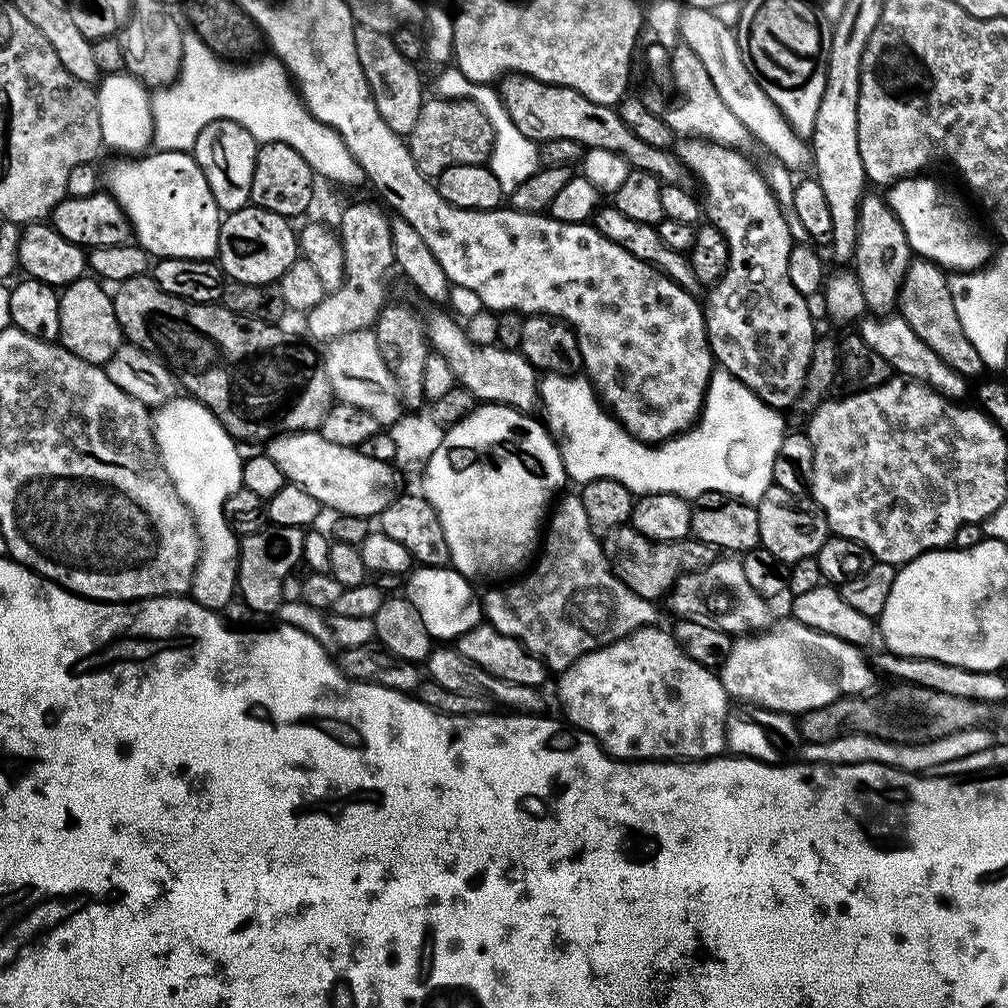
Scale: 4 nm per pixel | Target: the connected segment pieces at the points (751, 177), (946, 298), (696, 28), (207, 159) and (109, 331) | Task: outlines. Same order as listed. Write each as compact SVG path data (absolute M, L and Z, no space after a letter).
M687 139L675 141L674 156L691 175L692 172L696 175L696 180L704 191L702 208L706 213L707 223L722 232L730 250L728 266L722 278L713 288L707 289L705 296L708 297L703 297L702 300L704 325L708 331L708 345L713 361L723 371L738 378L738 382L742 382L751 392L756 393L760 400L769 404L771 408L785 410L784 408L790 407L791 404L793 407L808 376L810 358L814 354L814 346L818 339L818 324L812 319L808 309L807 295L796 290L790 280L789 261L794 241L787 228L783 208L780 208L776 201L765 179L765 173L760 168L756 169L744 157L746 155L743 151L713 144L705 139Z
M913 259L900 287L898 312L904 317L910 330L914 330L914 334L918 334L918 338L922 338L922 342L926 342L926 346L930 346L930 350L934 350L934 354L938 354L938 358L946 362L946 366L958 370L958 374L966 378L973 378L972 376L980 376L986 372L986 366L982 362L982 354L974 350L974 342L966 338L962 322L958 322L958 310L954 310L949 279L949 273L934 261Z
M685 7L679 13L679 39L687 48L694 50L694 54L698 54L698 62L702 62L722 101L749 131L751 139L756 144L760 143L773 156L771 159L775 163L788 168L793 174L799 174L803 168L811 169L813 162L809 141L797 133L783 111L774 103L773 97L764 91L761 81L752 75L748 63L740 53L735 31L729 25L727 28L716 16L719 15L707 8Z
M215 120L200 131L190 149L191 155L196 157L196 167L210 186L210 194L214 194L214 202L224 214L249 207L252 198L250 182L254 182L258 140L248 130L236 120Z
M85 274L79 276L74 282L63 285L58 302L58 330L60 331L58 343L66 350L70 350L70 354L101 366L114 357L115 352L126 340L118 322L118 314L114 314L112 292L103 287L105 285L99 279Z

